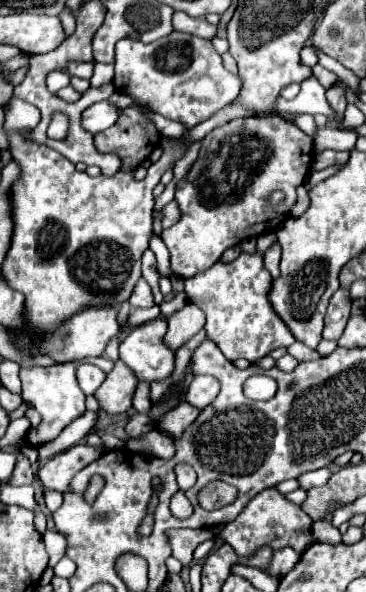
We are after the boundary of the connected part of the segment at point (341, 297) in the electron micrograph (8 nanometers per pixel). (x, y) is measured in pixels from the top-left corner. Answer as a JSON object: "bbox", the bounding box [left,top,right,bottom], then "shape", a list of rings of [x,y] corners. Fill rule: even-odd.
{"bbox":[324,289,350,341],"shape":[[[338,289],[328,305],[326,313],[326,327],[324,327],[324,339],[338,341],[344,333],[344,327],[350,319],[350,293],[346,289]]]}

